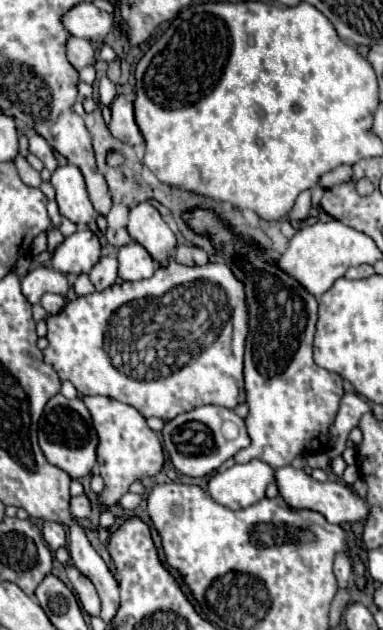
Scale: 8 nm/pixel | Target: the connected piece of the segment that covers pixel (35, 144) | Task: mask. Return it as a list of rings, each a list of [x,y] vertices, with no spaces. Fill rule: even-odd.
[[[32,131],[28,133],[28,151],[30,151],[32,155],[36,155],[36,157],[44,163],[44,167],[46,167],[48,171],[54,171],[54,169],[58,167],[52,147],[50,147],[50,145],[46,143],[46,139],[40,137],[38,133],[32,133]]]

